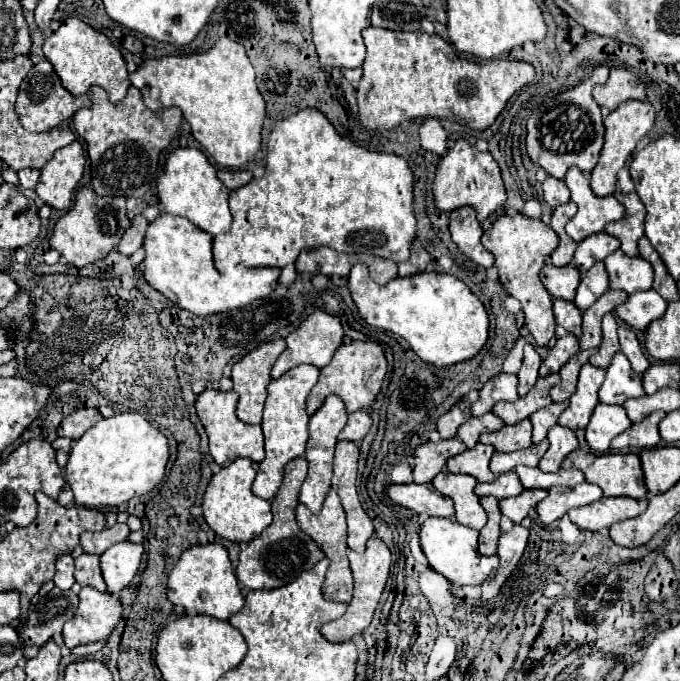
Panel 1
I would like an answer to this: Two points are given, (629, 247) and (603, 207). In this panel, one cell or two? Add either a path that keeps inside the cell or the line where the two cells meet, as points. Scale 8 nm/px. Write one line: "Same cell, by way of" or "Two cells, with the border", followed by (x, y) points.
Two cells, with the border (605, 231), (605, 228), (611, 222), (621, 220), (625, 216), (625, 206), (614, 195)

